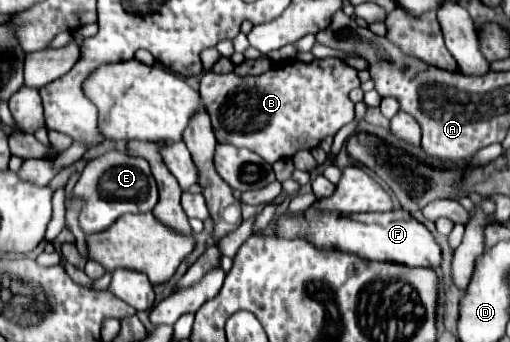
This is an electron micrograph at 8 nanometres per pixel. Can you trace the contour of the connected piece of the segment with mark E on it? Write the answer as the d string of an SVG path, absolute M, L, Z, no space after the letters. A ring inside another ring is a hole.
M112 150L84 168L80 180L74 186L74 194L86 198L86 206L80 214L80 226L84 234L96 234L106 230L122 214L146 214L152 212L158 202L156 180L144 158L130 158L124 152ZM108 198L108 200L106 200Z

